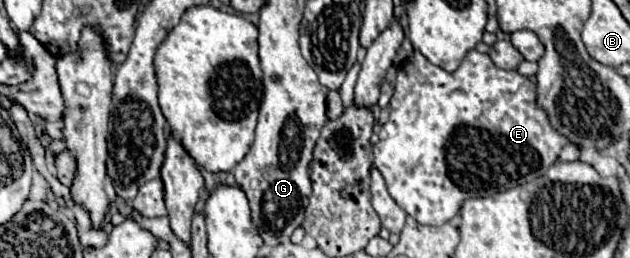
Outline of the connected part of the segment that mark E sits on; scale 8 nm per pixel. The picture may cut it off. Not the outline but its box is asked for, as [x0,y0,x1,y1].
[373,50,567,226]

